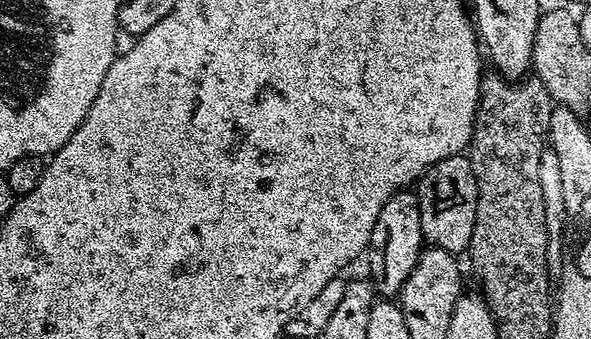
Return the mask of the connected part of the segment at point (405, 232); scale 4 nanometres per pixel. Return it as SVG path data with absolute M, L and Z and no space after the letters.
M405 190L382 206L382 214L378 214L378 222L372 231L370 255L367 257L372 287L381 297L396 298L404 289L406 278L414 270L422 251L420 235L420 206L417 197Z

